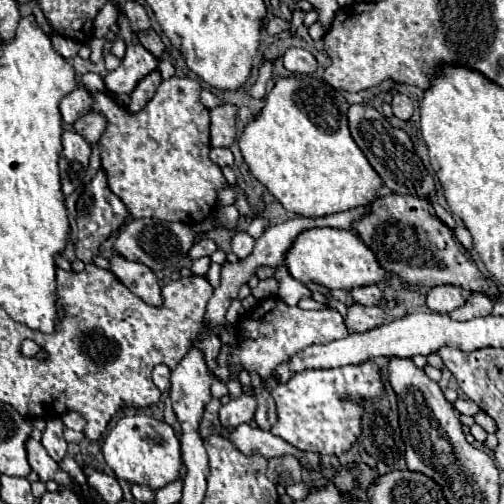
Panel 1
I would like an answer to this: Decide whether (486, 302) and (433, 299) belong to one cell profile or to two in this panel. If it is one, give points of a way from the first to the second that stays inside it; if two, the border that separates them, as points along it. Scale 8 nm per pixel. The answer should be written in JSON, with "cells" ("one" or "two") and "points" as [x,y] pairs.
{"cells":"two","points":[[449,314],[452,311],[458,309],[458,307],[462,307],[462,305],[464,305],[464,303],[466,303],[466,301],[472,296],[473,292]]}

